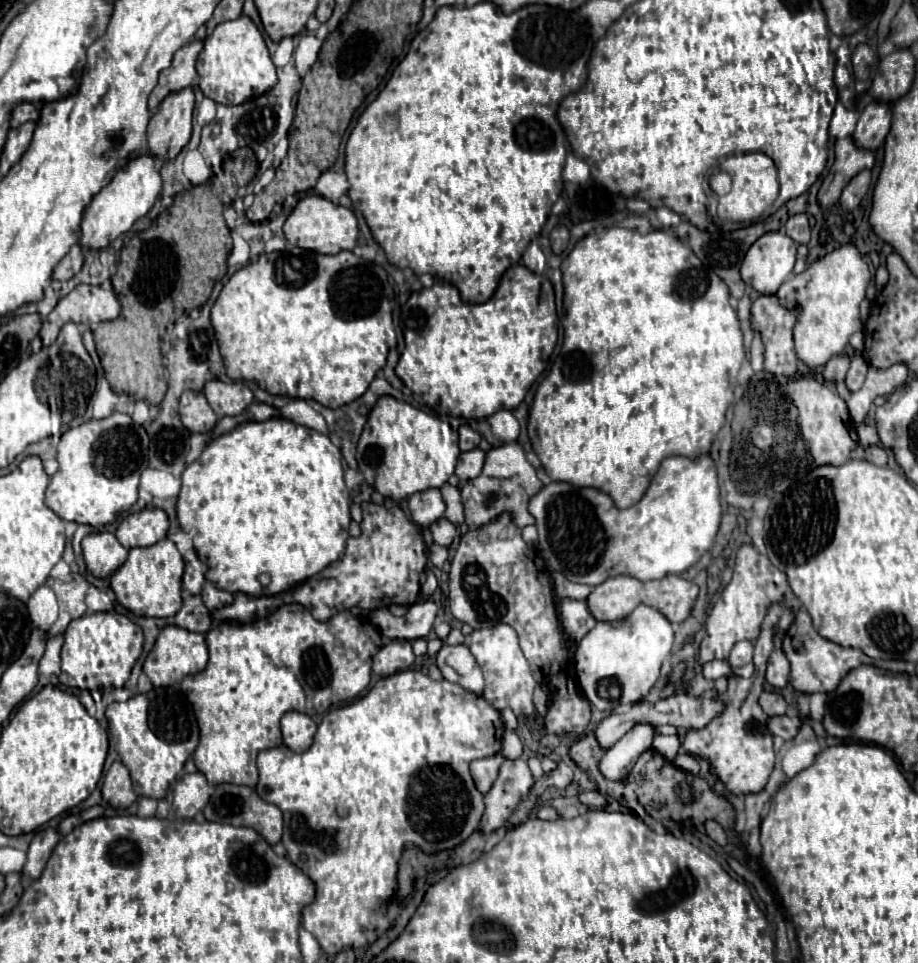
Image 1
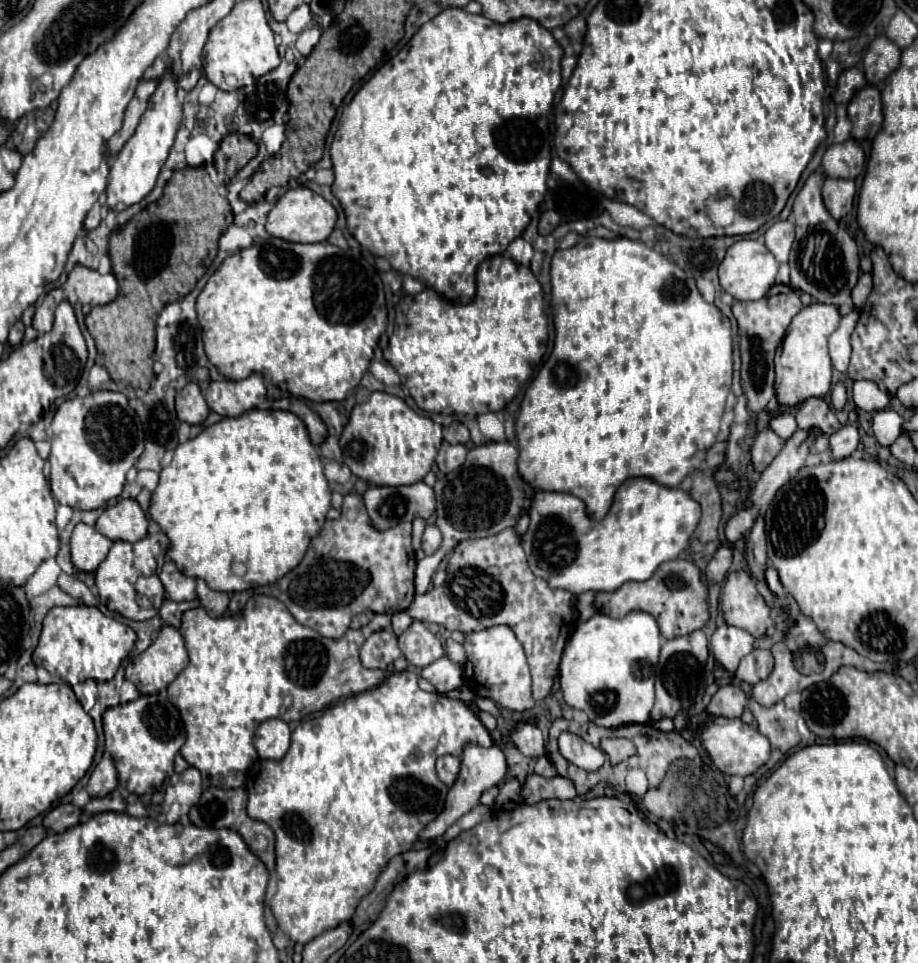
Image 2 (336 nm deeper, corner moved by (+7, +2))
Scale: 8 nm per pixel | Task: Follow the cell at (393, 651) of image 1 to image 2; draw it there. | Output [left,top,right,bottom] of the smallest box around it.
[360,630,400,670]

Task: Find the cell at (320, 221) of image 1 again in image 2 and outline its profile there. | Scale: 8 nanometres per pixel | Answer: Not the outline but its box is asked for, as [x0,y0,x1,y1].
[266,188,336,242]

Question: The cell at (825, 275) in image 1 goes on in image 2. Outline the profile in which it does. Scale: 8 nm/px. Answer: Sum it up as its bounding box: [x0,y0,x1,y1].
[774,302,842,406]

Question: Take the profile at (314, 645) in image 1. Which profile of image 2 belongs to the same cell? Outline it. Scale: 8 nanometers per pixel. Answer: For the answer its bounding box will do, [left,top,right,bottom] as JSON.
[168,596,391,788]

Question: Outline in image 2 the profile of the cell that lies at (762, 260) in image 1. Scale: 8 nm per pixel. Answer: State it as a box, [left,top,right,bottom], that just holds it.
[718,238,778,300]

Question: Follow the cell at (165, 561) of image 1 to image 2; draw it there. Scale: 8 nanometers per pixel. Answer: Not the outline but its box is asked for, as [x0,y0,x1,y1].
[96,534,170,620]

